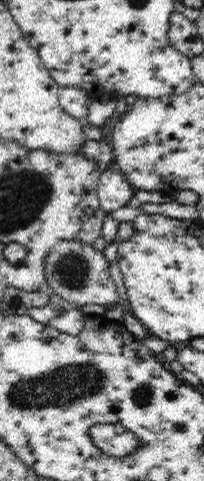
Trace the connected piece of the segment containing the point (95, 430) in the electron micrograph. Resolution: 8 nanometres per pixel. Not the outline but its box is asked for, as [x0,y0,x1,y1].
[91,424,139,456]

